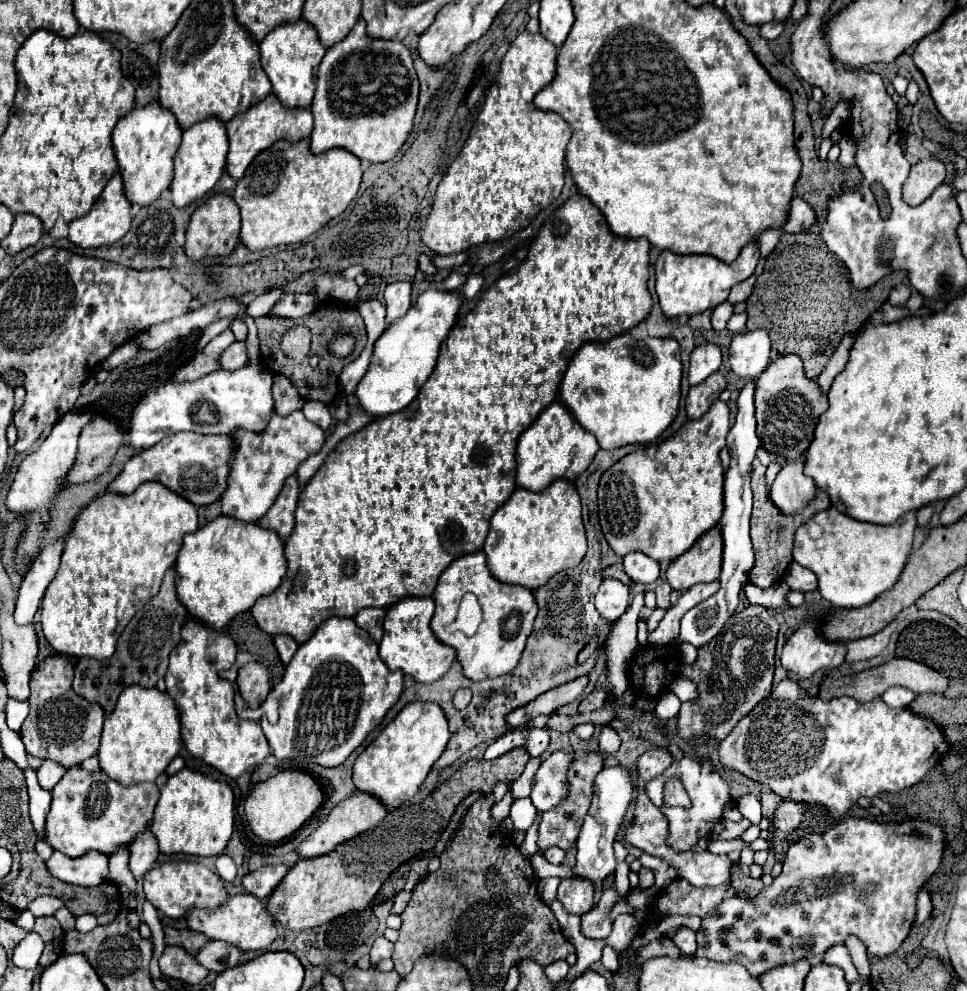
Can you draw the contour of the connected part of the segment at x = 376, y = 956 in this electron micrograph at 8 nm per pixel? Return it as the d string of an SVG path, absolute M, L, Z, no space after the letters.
M376 937L372 943L372 949L370 949L370 965L376 967L382 959L392 957L392 947L394 945L386 937Z

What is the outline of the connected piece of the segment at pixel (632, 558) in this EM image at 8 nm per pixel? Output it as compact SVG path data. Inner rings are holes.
M638 551L624 555L624 571L628 573L628 577L636 585L654 583L660 577L660 565L658 565L658 561L650 559L648 555L638 553Z

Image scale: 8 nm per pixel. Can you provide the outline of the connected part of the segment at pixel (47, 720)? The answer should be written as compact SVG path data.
M62 655L48 657L42 665L32 671L30 679L30 713L22 725L20 737L26 753L40 759L52 759L62 767L70 769L98 751L104 711L96 703L80 699L72 691L74 663Z

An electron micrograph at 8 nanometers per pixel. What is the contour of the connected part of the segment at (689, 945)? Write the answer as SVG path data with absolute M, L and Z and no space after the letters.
M682 927L682 929L676 931L676 935L672 937L672 941L674 941L676 947L680 947L680 951L684 955L694 955L694 951L696 951L696 933L694 931Z

